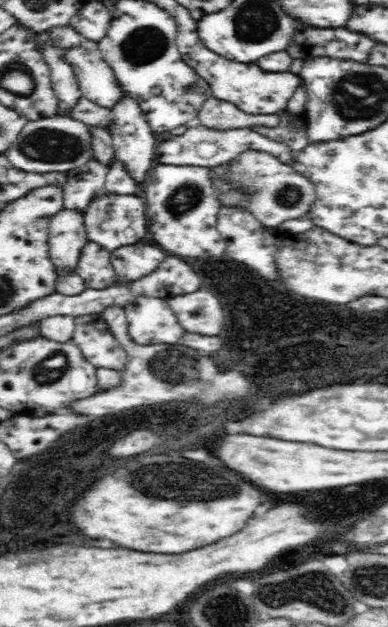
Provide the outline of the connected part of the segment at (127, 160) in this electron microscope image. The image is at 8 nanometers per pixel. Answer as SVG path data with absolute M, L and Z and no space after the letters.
M122 96L112 110L112 122L108 131L112 137L112 147L114 147L115 158L117 158L126 169L126 172L135 180L139 196L143 196L143 184L147 180L148 173L154 164L156 138L154 131L150 128L146 116L140 109L140 104L136 103L129 96Z

